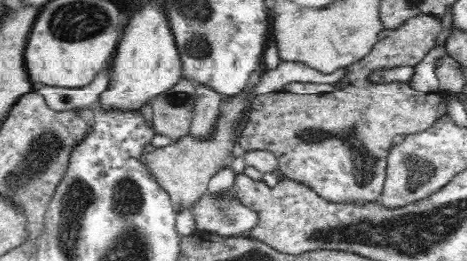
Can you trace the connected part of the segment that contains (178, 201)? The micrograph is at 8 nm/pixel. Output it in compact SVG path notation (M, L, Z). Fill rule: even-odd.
M261 68L255 73L255 78L250 82L245 92L224 99L223 111L214 124L214 132L208 139L197 139L193 135L185 135L170 142L167 146L156 147L153 152L145 153L142 156L143 165L147 167L147 171L153 175L159 186L169 195L171 204L176 214L182 208L189 208L203 197L208 190L210 180L213 179L221 170L230 166L230 159L233 159L238 152L239 139L235 126L239 124L243 112L250 112L252 102L250 96L256 96L254 84L261 76L265 69Z

